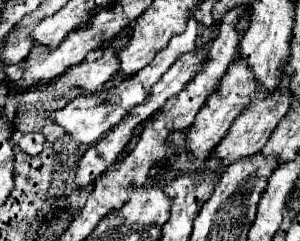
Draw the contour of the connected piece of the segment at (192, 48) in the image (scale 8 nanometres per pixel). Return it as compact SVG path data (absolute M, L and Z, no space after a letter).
M190 17L188 23L186 23L184 33L172 37L170 43L168 43L162 51L156 53L156 57L154 57L152 63L148 63L148 65L146 65L144 69L140 69L134 77L130 77L128 81L120 83L118 87L114 87L114 89L110 89L110 91L96 91L96 93L92 93L92 95L76 97L76 99L70 101L64 109L46 111L46 113L42 113L42 115L44 115L46 119L54 121L56 125L60 125L64 131L68 131L68 133L74 131L74 141L76 141L76 143L86 143L86 145L94 143L102 133L106 133L106 131L110 131L114 125L118 125L120 119L122 119L128 111L132 111L136 105L140 105L140 103L144 103L144 101L148 99L150 89L152 89L152 85L156 83L156 79L160 79L160 75L164 75L164 73L170 69L170 65L172 65L184 51L186 51L186 53L196 53L196 47L198 47L198 45L196 45L198 27L200 27L200 23L198 23L194 17Z

